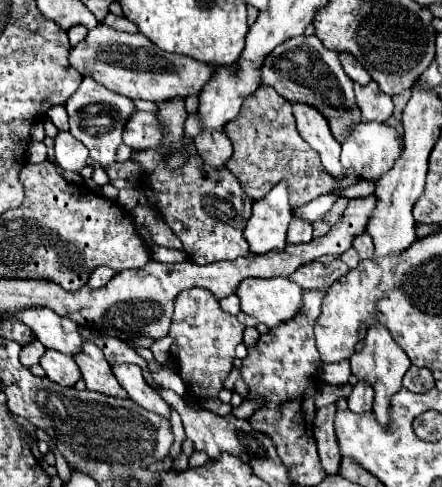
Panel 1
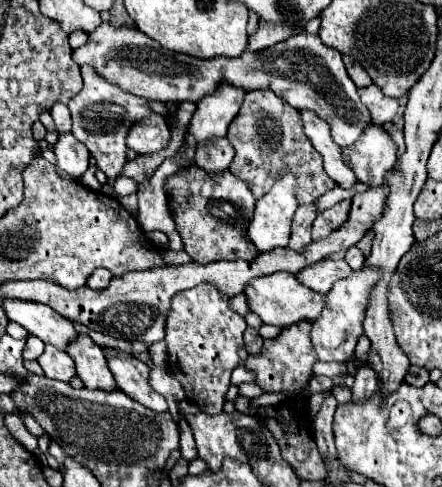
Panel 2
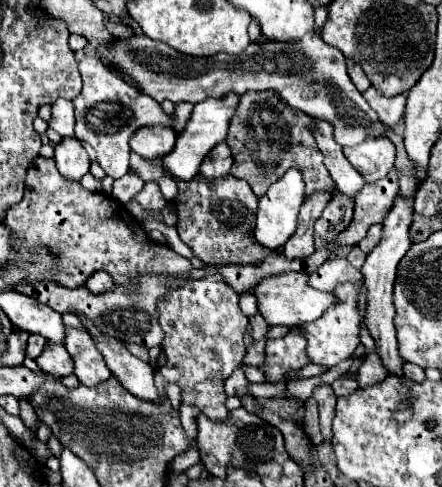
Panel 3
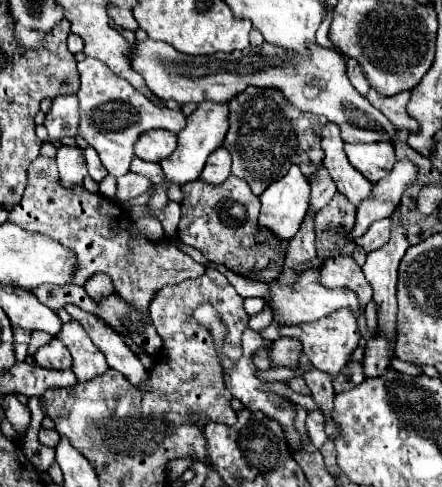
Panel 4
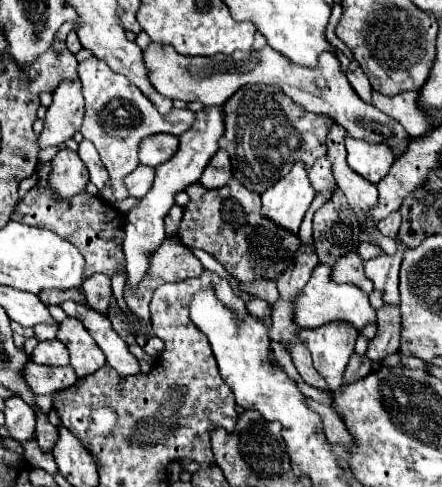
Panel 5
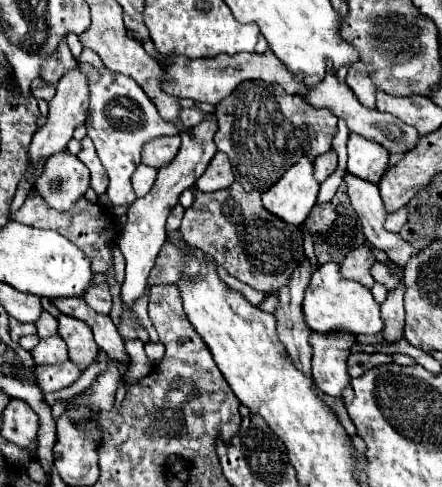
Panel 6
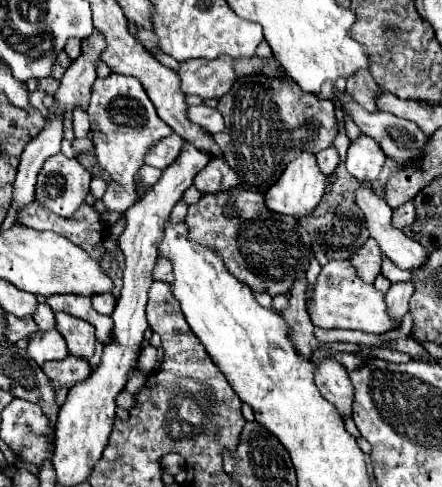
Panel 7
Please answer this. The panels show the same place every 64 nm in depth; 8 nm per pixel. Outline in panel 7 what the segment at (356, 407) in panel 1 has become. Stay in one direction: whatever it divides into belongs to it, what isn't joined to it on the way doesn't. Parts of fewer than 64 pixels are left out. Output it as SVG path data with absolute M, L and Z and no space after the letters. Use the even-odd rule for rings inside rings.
M394 282L390 286L390 290L386 292L386 304L388 304L388 314L394 320L402 320L402 316L408 312L410 308L410 298L414 292L414 284L412 282Z

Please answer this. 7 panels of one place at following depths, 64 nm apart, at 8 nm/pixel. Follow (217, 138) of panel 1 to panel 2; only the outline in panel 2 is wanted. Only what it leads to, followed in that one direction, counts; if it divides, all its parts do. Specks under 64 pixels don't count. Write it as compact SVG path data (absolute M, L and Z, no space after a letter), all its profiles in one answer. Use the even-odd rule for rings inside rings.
M226 138L212 140L196 148L196 166L206 172L228 170L232 164L232 158L234 158L234 148Z

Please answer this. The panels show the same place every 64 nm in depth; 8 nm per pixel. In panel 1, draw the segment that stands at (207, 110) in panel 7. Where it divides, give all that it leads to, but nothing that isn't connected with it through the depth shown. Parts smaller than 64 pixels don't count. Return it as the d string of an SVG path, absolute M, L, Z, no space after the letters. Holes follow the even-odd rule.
M84 76L78 92L72 94L70 100L66 102L66 110L70 116L70 134L90 150L90 158L98 162L102 168L116 164L118 162L116 152L118 146L122 144L124 126L136 112L134 100L108 90L102 84L96 84L96 80L92 80L90 76Z

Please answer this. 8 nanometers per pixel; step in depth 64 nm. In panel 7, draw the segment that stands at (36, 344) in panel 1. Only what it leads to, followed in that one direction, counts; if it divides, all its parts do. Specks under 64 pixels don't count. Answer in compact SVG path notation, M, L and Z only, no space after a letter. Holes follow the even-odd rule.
M38 304L38 308L36 308L36 312L34 312L34 320L36 320L36 324L40 326L40 330L50 330L50 328L54 328L54 312L52 310L48 310L46 308L46 304Z

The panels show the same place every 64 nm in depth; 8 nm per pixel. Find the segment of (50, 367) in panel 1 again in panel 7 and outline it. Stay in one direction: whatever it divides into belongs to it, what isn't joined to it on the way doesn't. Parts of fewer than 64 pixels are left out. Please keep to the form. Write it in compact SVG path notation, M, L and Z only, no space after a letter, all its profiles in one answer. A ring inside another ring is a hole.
M50 328L50 330L42 332L40 340L28 338L26 352L38 366L42 366L48 360L62 360L64 356L68 356L64 338L60 336L60 332L56 328Z

